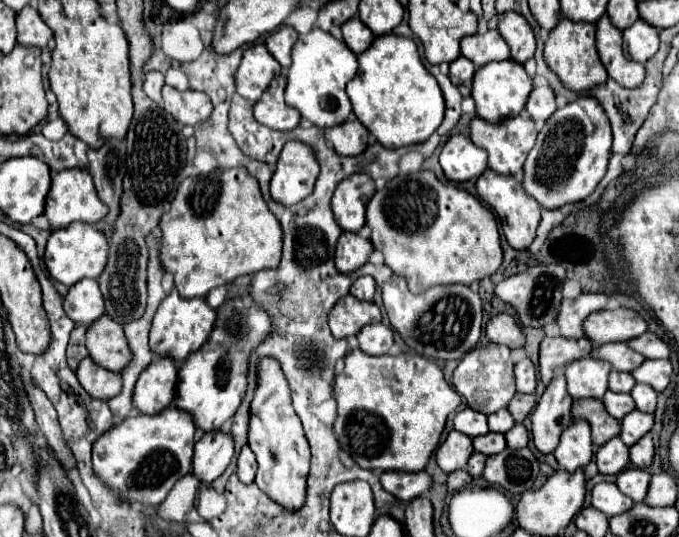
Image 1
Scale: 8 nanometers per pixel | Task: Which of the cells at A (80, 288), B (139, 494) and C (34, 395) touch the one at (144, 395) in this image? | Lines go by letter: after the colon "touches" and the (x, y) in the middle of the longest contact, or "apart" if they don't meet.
A: apart
B: touches (154, 413)
C: apart

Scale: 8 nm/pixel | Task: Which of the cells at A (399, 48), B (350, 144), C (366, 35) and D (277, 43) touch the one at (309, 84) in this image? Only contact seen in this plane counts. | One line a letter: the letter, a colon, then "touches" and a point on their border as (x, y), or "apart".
A: touches (351, 81)
B: touches (338, 124)
C: touches (349, 47)
D: touches (291, 51)

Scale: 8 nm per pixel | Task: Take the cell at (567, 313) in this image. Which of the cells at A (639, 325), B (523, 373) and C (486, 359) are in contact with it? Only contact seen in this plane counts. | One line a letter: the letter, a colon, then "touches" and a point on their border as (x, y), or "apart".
A: touches (586, 317)
B: apart
C: apart

